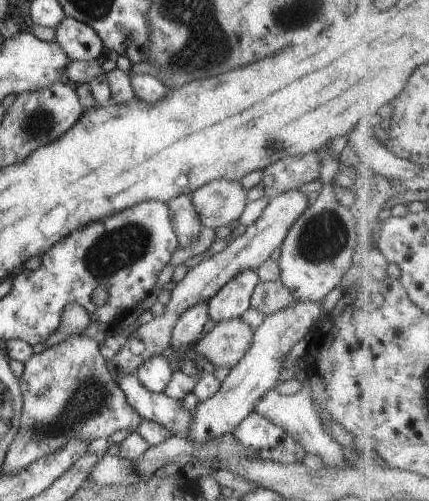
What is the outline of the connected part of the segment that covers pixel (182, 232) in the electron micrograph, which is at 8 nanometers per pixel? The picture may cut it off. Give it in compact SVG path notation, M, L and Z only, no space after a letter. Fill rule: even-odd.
M179 194L177 198L167 200L167 206L169 206L171 228L177 234L180 248L189 248L196 244L199 240L202 222L195 210L192 196Z

